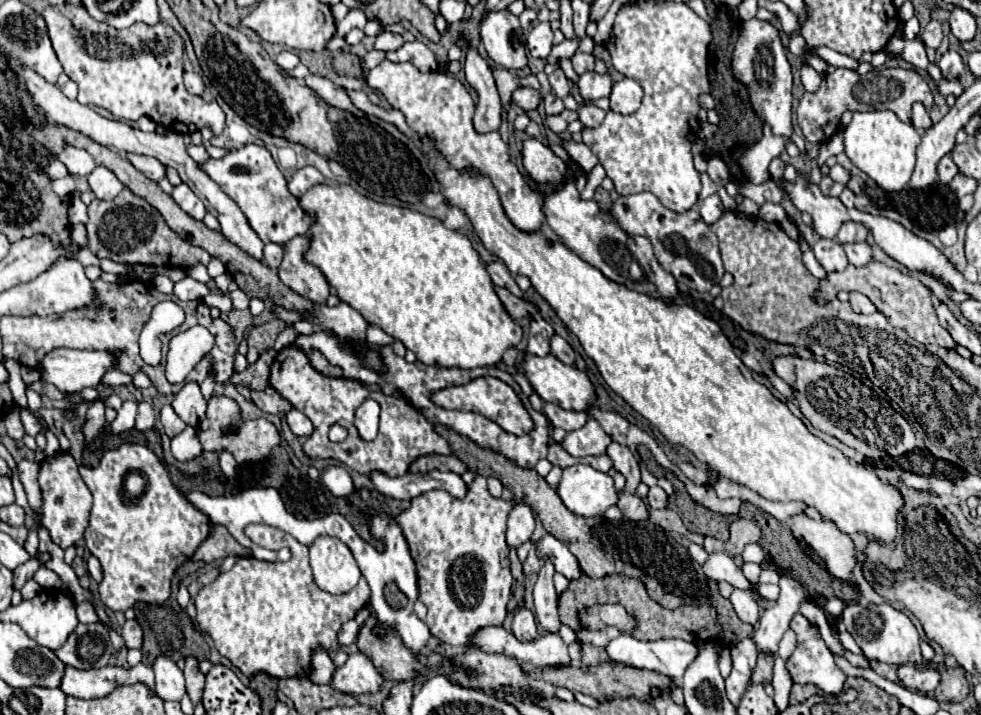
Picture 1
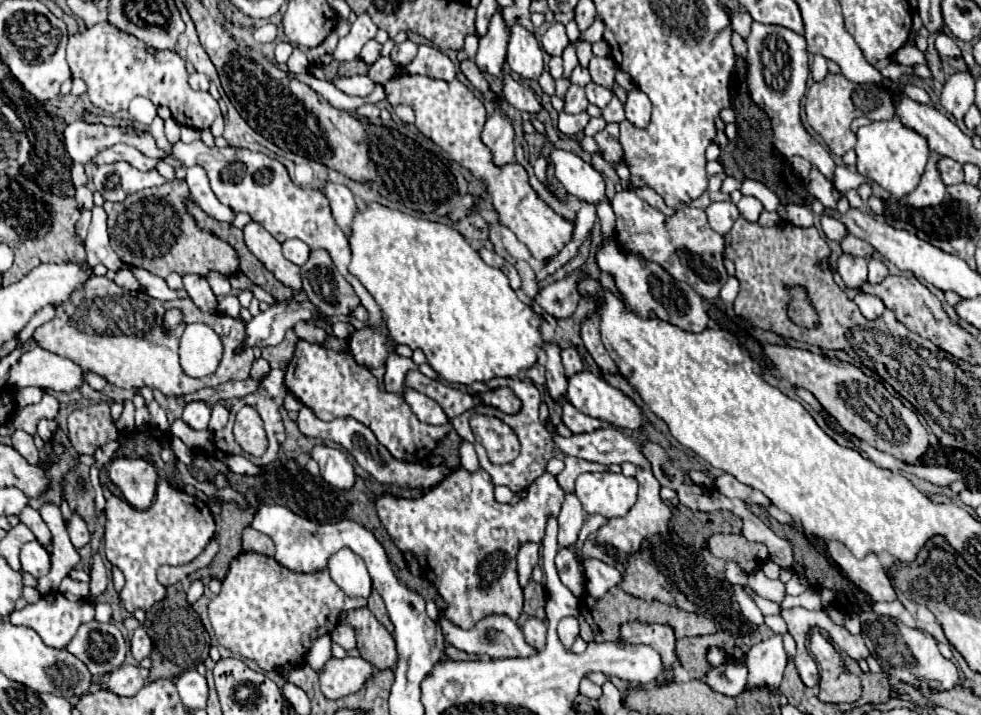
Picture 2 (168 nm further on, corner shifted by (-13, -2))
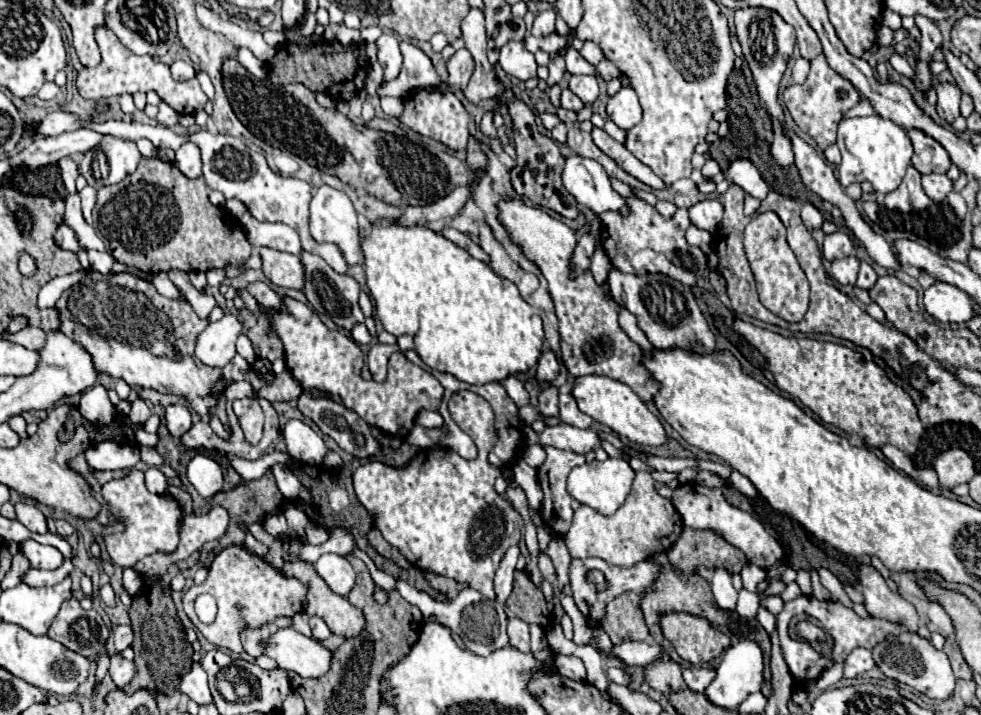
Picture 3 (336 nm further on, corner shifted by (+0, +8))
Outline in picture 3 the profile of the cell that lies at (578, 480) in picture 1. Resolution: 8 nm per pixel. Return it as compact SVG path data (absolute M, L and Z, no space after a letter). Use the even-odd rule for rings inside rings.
M608 458L604 462L592 460L586 462L584 466L576 466L568 474L568 494L580 504L586 504L600 514L614 514L624 504L632 488L632 480L634 480L634 470L628 466L626 460L620 458Z

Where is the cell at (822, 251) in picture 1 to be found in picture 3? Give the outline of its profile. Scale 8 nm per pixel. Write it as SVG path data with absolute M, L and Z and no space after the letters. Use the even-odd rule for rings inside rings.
M856 256L832 260L832 276L838 280L838 284L856 284L860 260Z

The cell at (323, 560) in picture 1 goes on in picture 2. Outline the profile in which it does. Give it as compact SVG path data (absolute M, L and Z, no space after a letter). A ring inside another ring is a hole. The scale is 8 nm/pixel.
M343 548L329 558L329 574L333 582L351 598L367 598L371 592L371 576L365 562L349 548Z

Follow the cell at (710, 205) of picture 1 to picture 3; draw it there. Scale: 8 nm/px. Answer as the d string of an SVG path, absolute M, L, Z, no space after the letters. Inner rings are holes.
M706 198L706 200L690 206L688 212L690 212L690 220L692 220L694 226L714 234L718 230L720 222L722 222L724 206L718 198Z

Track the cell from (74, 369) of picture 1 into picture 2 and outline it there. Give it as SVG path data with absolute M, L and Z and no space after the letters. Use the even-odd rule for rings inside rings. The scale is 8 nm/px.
M41 346L21 354L21 358L9 368L9 386L39 386L49 390L71 392L83 384L83 372L73 364Z

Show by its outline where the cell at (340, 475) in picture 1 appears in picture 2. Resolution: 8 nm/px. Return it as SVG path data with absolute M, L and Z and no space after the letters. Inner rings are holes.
M317 444L311 450L311 458L319 464L321 476L327 484L341 488L341 490L347 490L353 486L355 472L345 452L325 446L325 444Z

